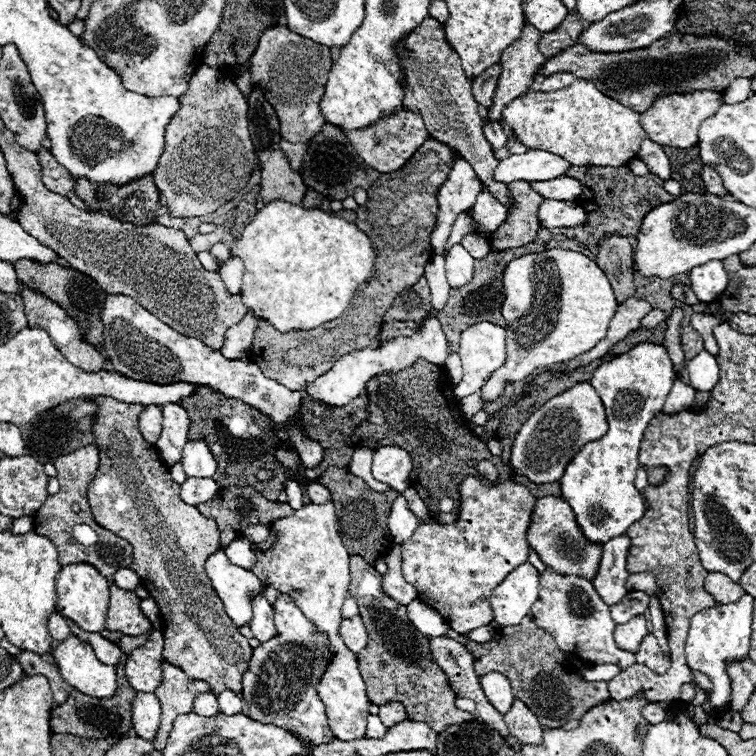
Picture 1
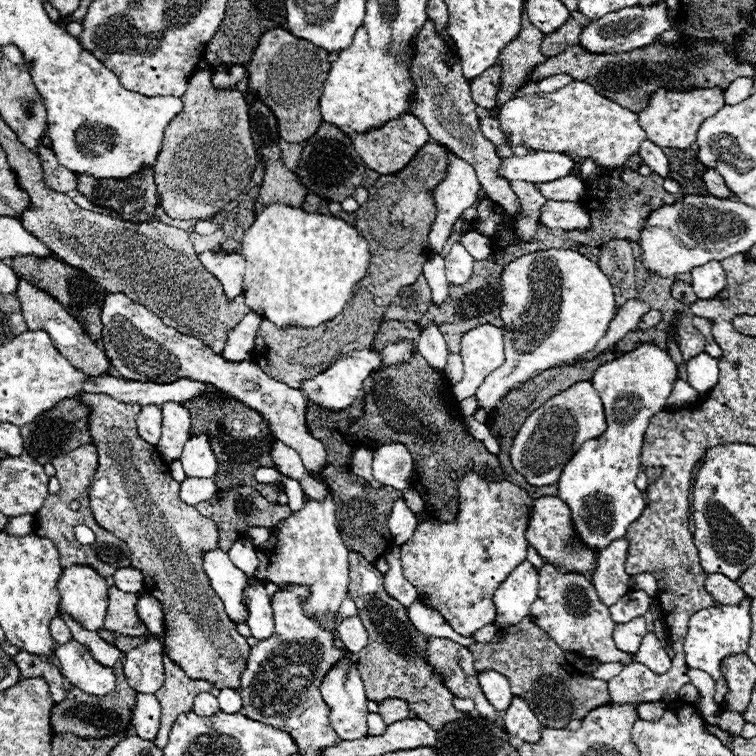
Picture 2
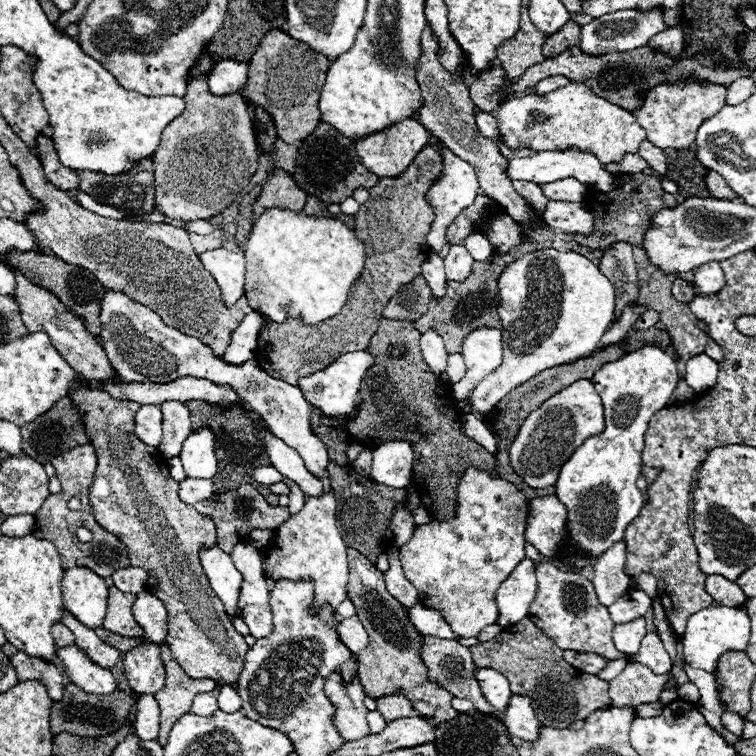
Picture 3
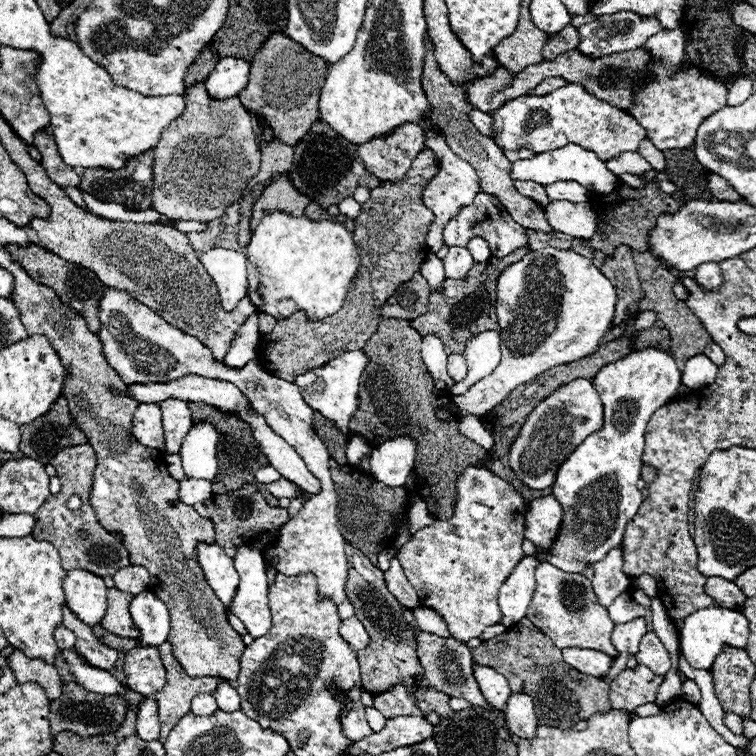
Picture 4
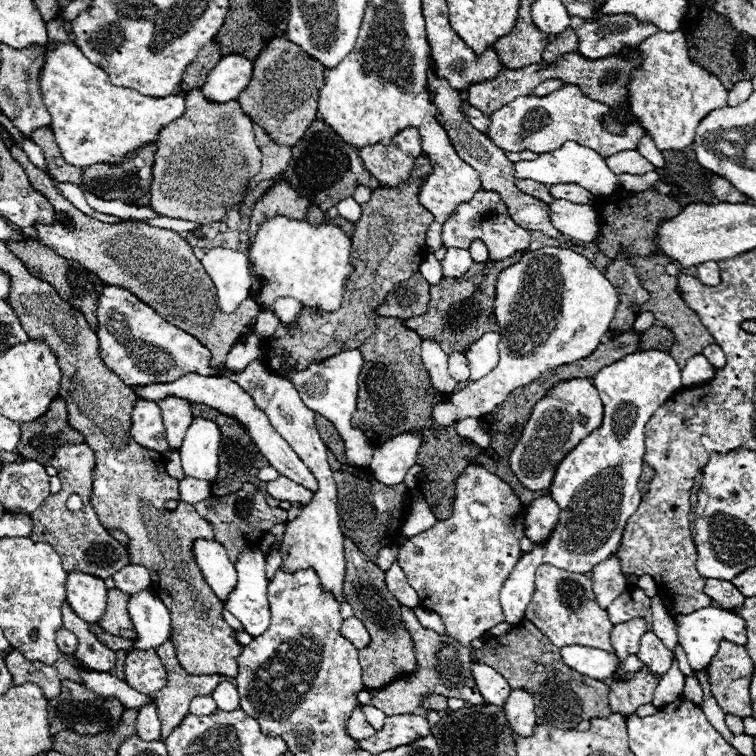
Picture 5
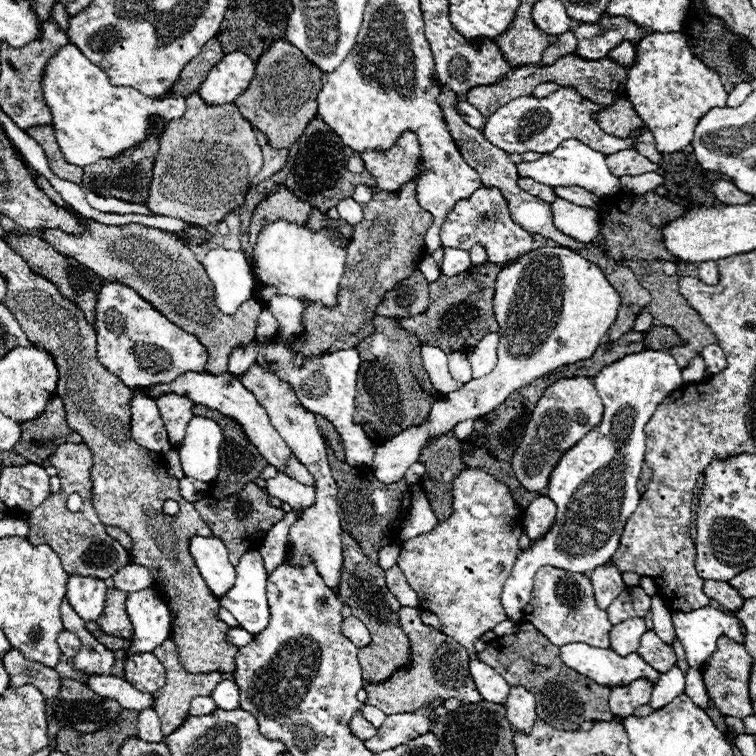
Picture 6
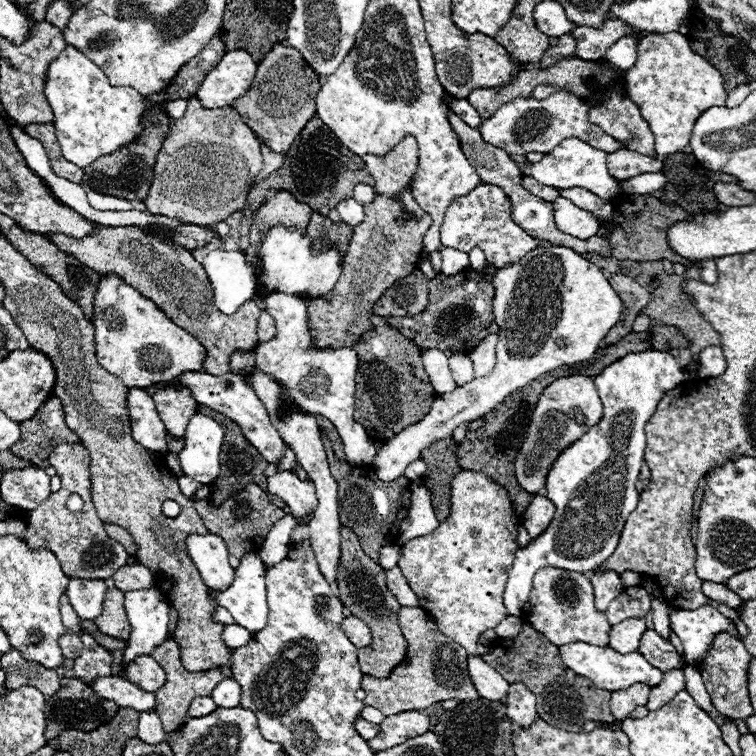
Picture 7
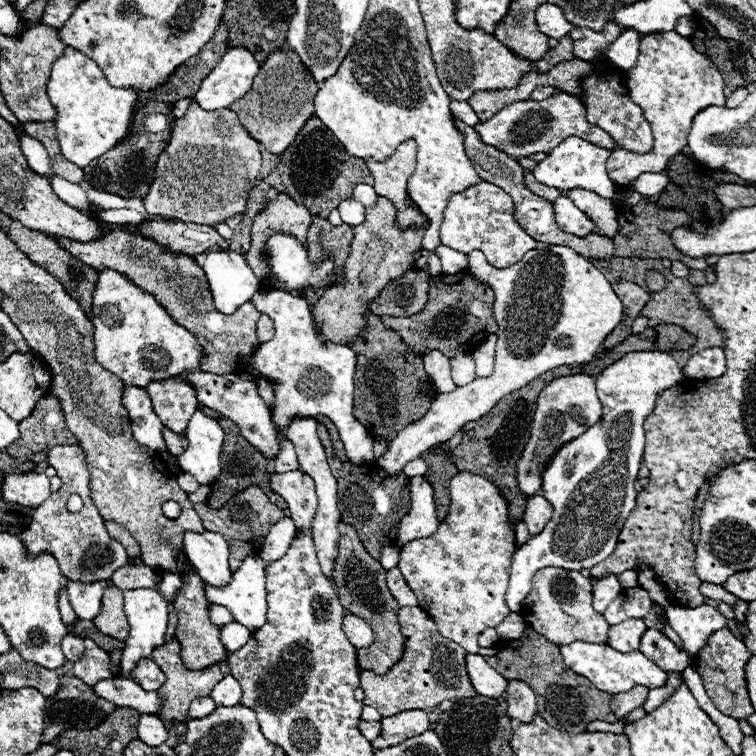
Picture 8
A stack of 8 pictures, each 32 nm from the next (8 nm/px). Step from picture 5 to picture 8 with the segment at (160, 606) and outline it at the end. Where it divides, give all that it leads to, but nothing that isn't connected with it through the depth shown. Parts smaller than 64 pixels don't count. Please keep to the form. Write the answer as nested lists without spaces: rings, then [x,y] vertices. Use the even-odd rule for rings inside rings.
[[[138,588],[138,590],[124,590],[124,610],[130,622],[130,636],[124,640],[124,650],[122,650],[122,676],[128,678],[130,670],[136,666],[138,658],[152,658],[152,652],[162,646],[166,640],[166,626],[168,626],[168,602],[166,598],[154,590],[154,588]]]

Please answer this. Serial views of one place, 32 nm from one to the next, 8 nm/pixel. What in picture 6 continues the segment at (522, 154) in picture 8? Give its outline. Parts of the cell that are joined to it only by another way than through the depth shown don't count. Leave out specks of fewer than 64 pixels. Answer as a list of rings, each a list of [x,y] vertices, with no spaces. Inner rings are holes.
[[[560,88],[552,92],[546,98],[534,98],[534,96],[520,96],[508,104],[504,104],[500,110],[496,110],[484,128],[484,136],[494,142],[500,150],[506,150],[510,154],[522,154],[522,152],[538,152],[548,154],[556,150],[564,140],[580,140],[582,144],[602,152],[604,156],[610,156],[620,150],[630,150],[634,146],[634,140],[640,136],[638,130],[632,130],[628,138],[614,138],[606,134],[594,120],[594,114],[604,110],[604,106],[580,96],[574,88]]]

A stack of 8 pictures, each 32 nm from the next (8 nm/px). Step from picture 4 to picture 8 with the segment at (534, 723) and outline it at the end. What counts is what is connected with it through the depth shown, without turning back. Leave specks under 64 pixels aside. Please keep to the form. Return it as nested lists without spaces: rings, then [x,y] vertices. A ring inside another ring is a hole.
[[[512,680],[508,684],[506,692],[506,704],[508,704],[508,716],[514,722],[528,724],[536,714],[536,694],[526,682]]]

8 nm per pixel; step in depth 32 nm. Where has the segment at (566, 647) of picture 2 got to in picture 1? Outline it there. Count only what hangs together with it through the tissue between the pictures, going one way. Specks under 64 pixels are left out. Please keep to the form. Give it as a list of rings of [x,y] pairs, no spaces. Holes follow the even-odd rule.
[[[546,568],[540,574],[540,594],[532,606],[534,622],[546,630],[562,652],[580,656],[580,660],[592,664],[618,664],[620,670],[636,664],[632,652],[620,650],[614,642],[614,620],[610,618],[610,606],[598,596],[592,582],[578,576],[560,576]]]

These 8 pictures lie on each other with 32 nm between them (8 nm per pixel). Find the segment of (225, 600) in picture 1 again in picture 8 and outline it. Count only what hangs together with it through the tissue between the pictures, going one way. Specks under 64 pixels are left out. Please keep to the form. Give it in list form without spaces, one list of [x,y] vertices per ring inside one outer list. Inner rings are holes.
[[[186,532],[184,534],[184,554],[190,558],[192,566],[200,578],[210,586],[226,586],[232,580],[229,564],[228,543],[216,532]]]

